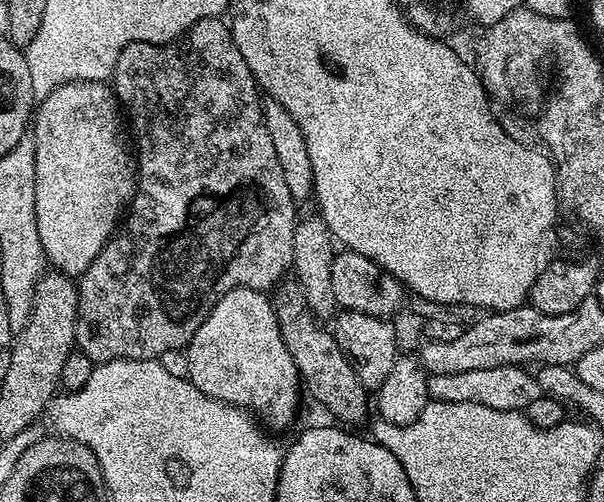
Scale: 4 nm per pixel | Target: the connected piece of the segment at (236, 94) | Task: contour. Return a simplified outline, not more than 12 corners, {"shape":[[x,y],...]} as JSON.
{"shape":[[232,29],[130,42],[138,179],[78,280],[93,365],[275,289],[297,201]]}

